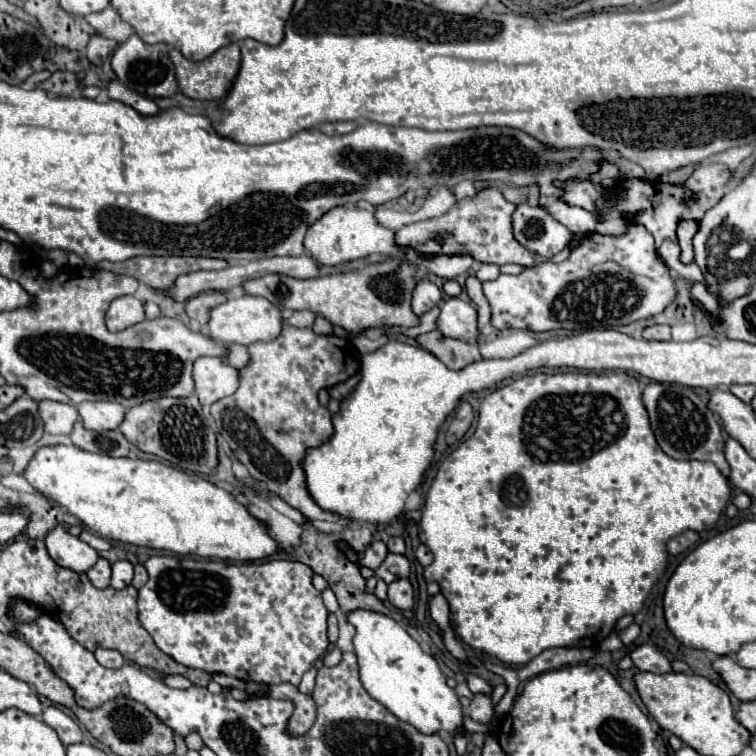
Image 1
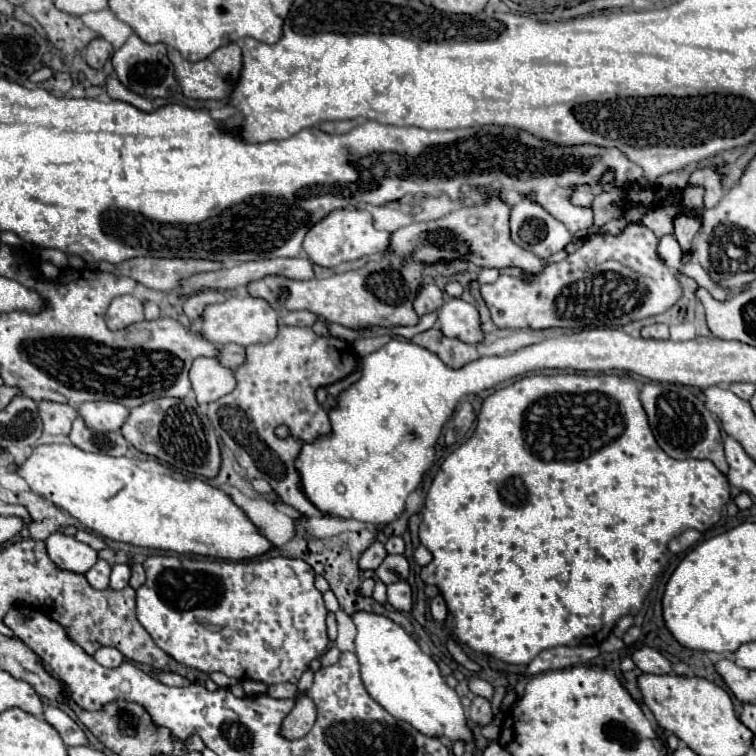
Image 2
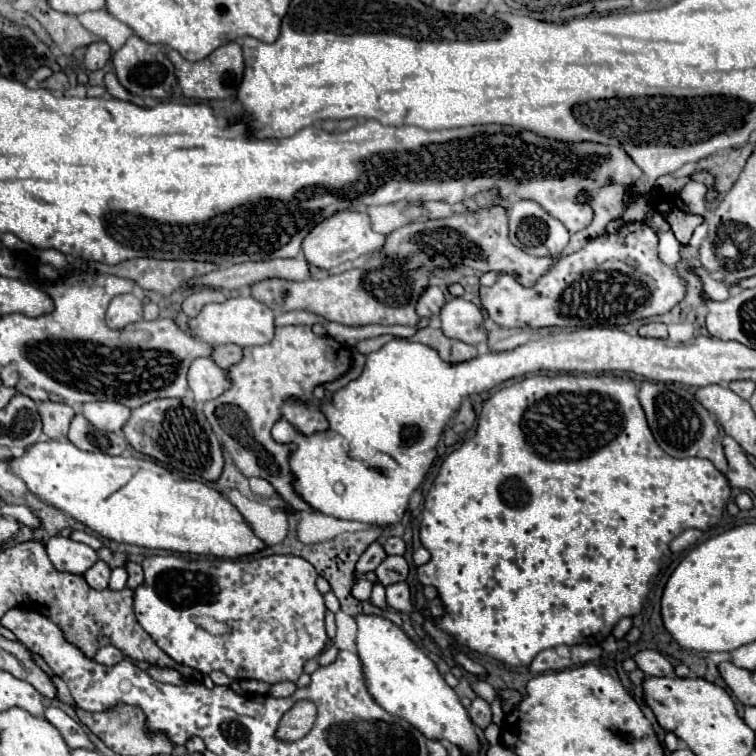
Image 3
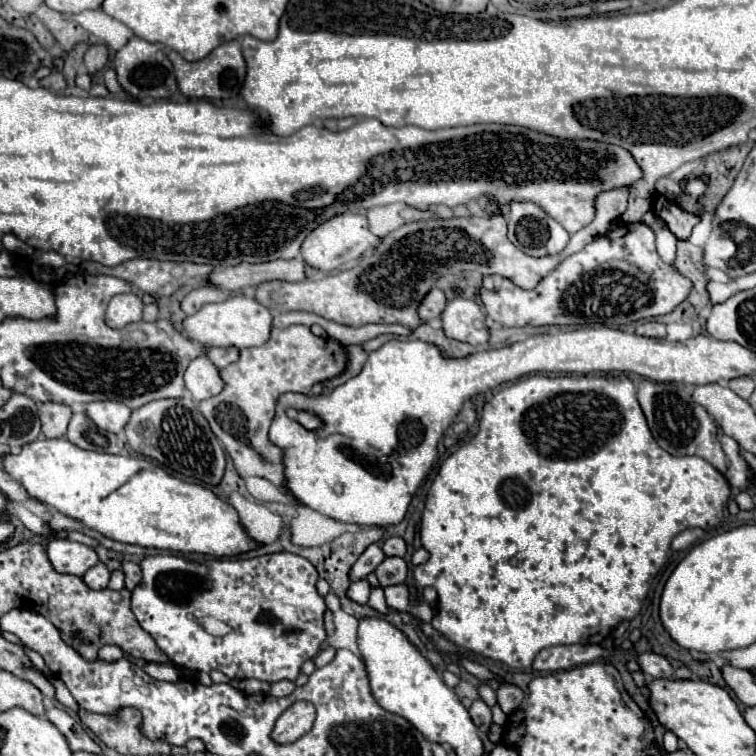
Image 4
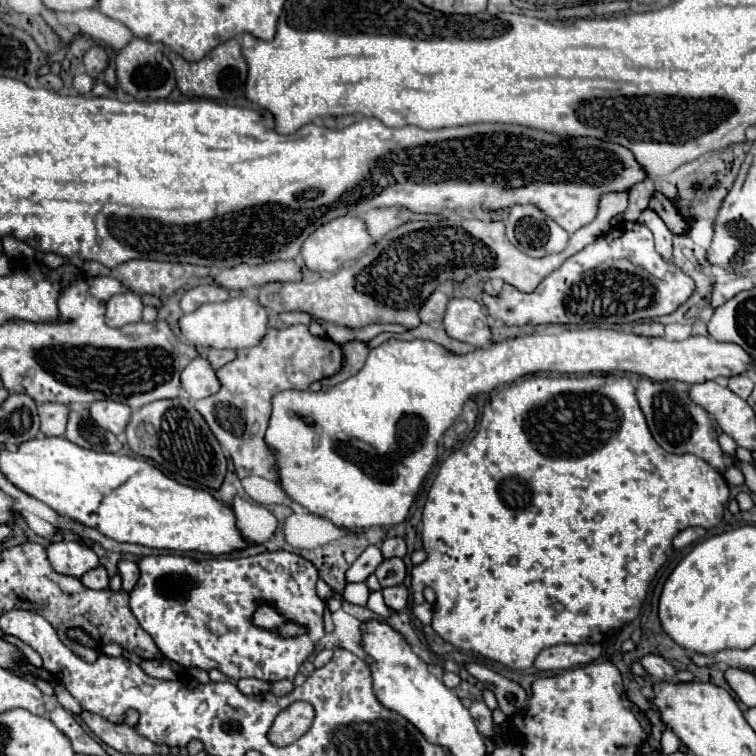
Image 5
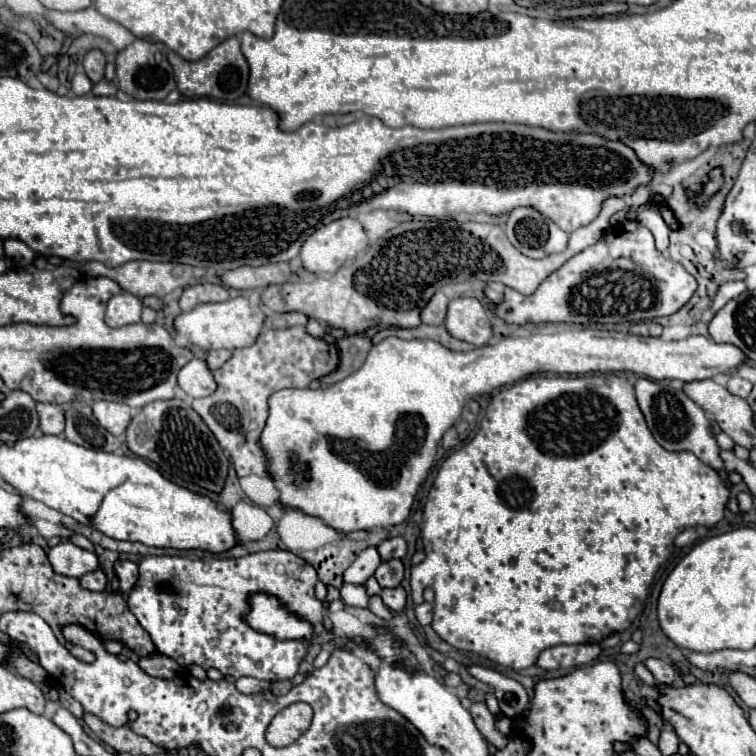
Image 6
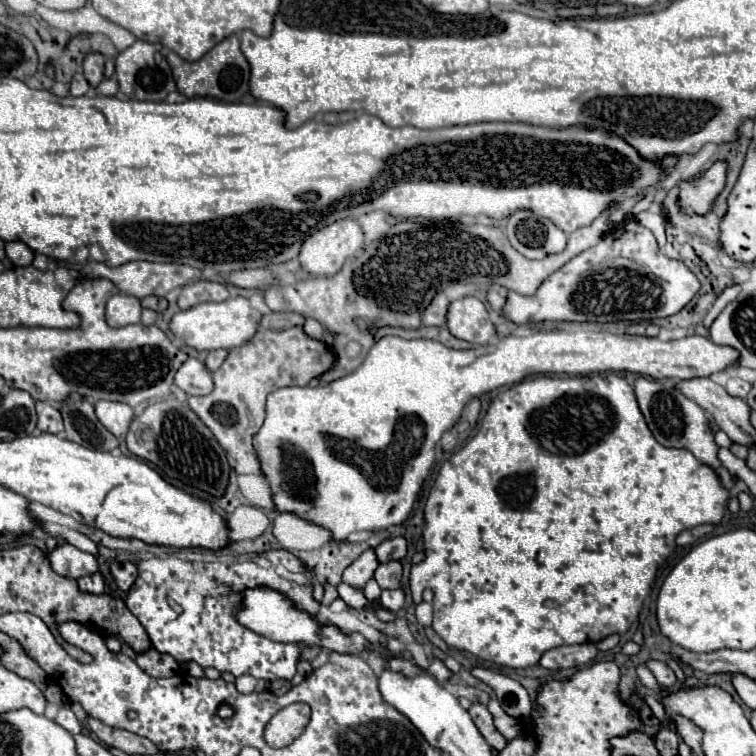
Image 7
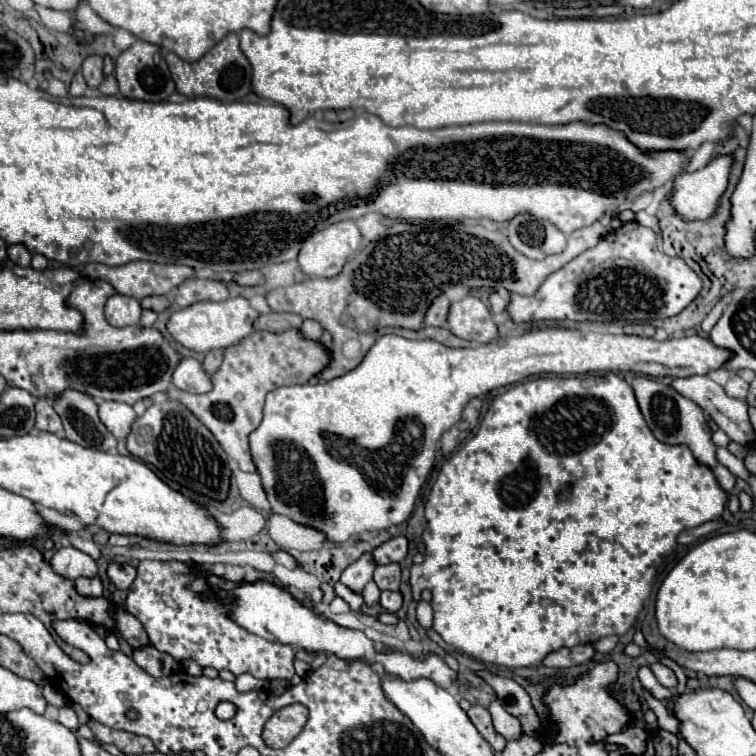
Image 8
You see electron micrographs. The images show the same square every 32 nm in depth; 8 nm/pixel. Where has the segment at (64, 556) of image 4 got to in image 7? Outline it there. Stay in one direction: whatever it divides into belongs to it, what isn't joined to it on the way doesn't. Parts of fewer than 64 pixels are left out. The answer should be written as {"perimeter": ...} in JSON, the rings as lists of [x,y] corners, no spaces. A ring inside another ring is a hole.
{"perimeter":[[[62,544],[56,546],[50,552],[50,564],[56,574],[66,576],[66,578],[82,578],[98,572],[98,562],[92,554],[86,554],[72,544]]]}

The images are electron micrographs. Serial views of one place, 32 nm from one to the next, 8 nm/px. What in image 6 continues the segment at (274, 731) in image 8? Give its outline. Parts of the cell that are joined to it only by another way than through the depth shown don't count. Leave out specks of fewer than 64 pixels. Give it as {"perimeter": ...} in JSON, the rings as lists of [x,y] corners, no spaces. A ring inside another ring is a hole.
{"perimeter":[[[304,702],[290,704],[288,708],[280,710],[274,716],[274,720],[266,730],[266,740],[276,748],[288,746],[294,740],[298,740],[302,732],[306,732],[310,722],[312,722],[312,708],[308,704]]]}

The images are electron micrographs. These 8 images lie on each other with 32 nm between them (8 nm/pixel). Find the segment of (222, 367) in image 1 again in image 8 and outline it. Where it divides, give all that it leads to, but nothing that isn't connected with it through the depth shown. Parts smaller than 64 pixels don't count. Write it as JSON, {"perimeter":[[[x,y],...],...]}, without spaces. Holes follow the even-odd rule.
{"perimeter":[[[184,358],[172,374],[172,384],[192,394],[204,394],[212,388],[210,376],[202,370],[202,364],[194,358]]]}

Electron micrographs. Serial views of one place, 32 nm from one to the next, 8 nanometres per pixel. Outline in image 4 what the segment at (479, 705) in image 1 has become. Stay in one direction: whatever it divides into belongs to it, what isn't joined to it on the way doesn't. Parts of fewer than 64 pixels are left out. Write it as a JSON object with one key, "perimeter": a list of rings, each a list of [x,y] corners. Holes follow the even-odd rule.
{"perimeter":[[[474,700],[470,706],[470,716],[474,720],[474,724],[478,726],[478,730],[482,730],[484,734],[488,734],[490,726],[492,726],[492,712],[490,708],[484,704],[484,700]]]}

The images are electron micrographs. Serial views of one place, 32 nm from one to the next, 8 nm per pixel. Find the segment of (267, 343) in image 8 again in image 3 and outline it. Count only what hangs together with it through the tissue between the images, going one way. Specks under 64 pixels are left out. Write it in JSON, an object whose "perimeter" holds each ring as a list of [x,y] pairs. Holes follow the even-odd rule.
{"perimeter":[[[284,326],[276,328],[272,342],[264,346],[244,348],[240,364],[234,364],[226,370],[230,378],[230,388],[214,400],[204,404],[204,414],[216,432],[220,444],[230,452],[234,464],[242,476],[264,478],[268,480],[296,510],[310,510],[310,506],[294,492],[292,476],[288,470],[288,456],[294,448],[292,444],[282,446],[272,440],[270,430],[274,422],[282,416],[288,418],[300,432],[314,434],[328,428],[324,414],[314,404],[294,404],[288,402],[288,396],[298,396],[304,402],[312,400],[312,388],[324,382],[332,382],[338,376],[346,374],[352,364],[352,354],[338,340],[328,336],[314,336],[310,326]]]}

